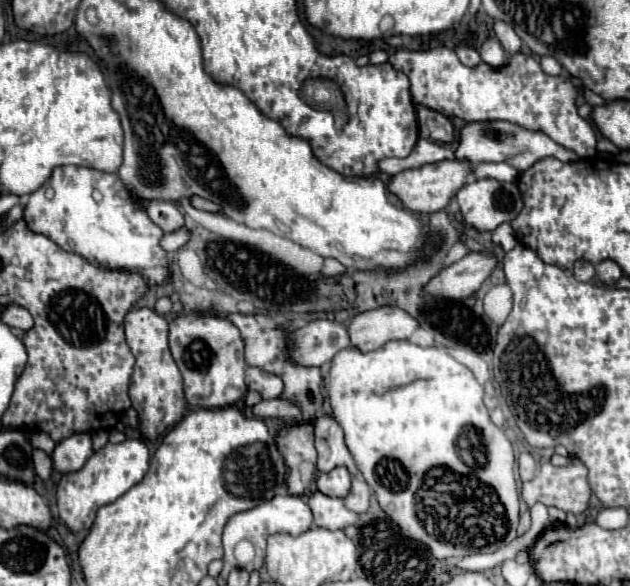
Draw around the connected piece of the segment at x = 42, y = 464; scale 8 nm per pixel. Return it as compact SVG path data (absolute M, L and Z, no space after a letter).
M34 450L34 468L36 468L36 474L42 478L42 480L48 480L50 474L52 474L52 460L48 460L50 456L42 450Z

